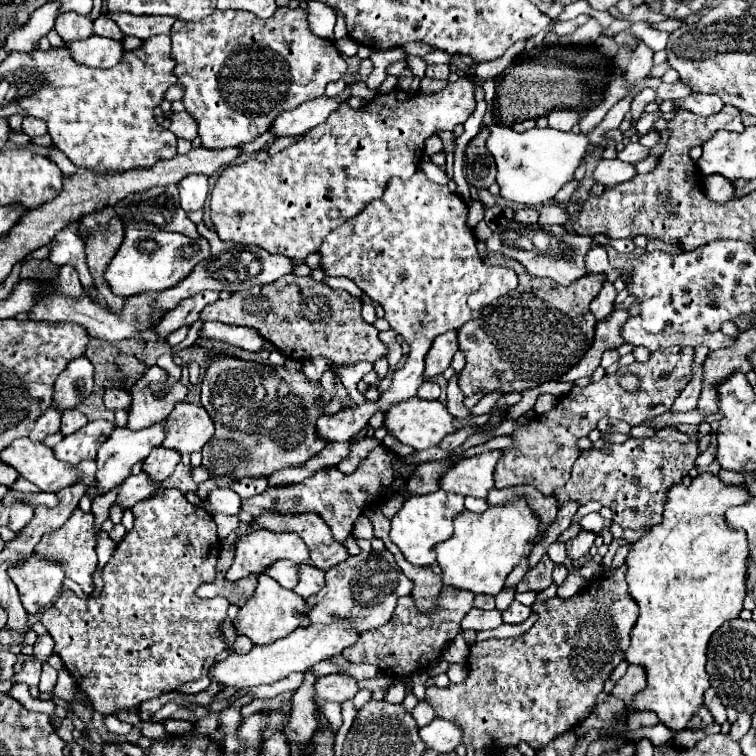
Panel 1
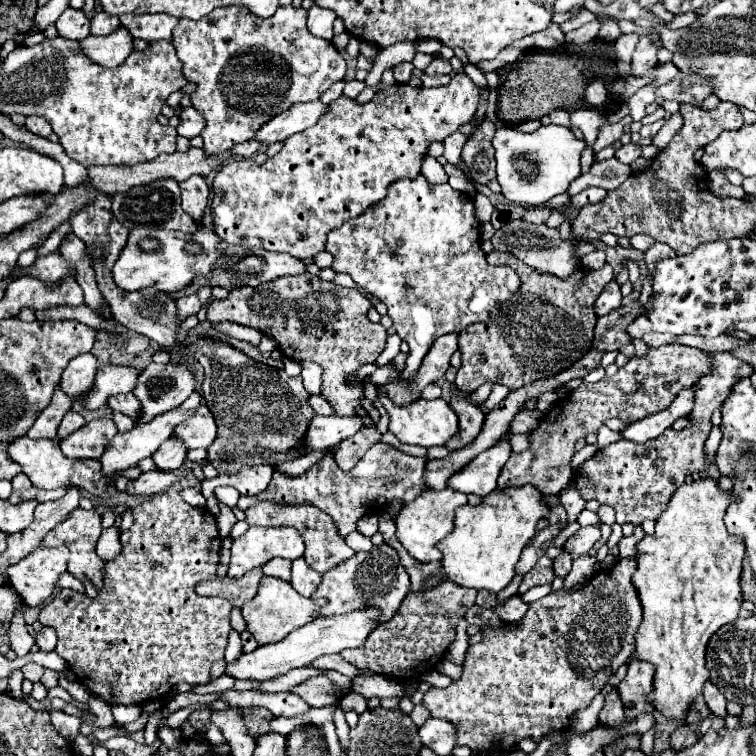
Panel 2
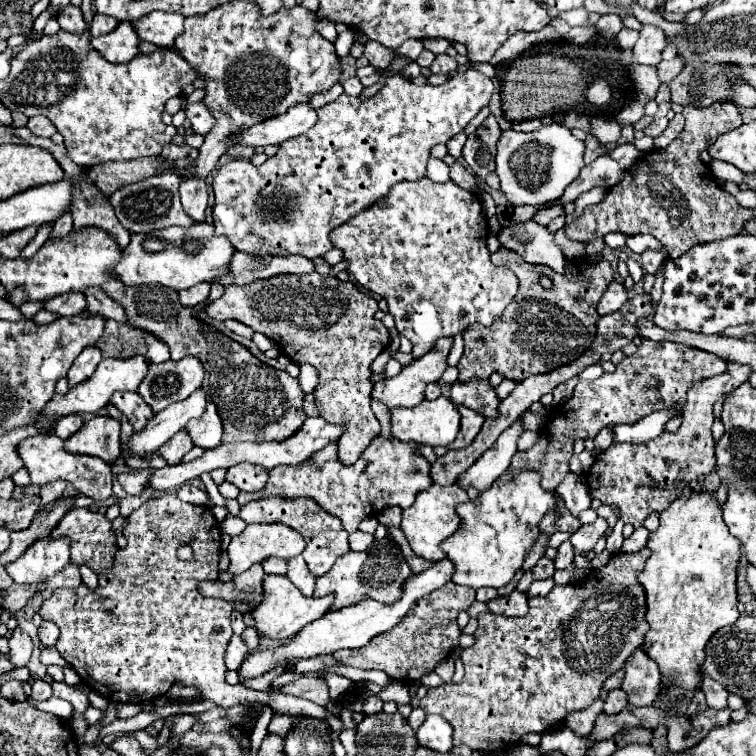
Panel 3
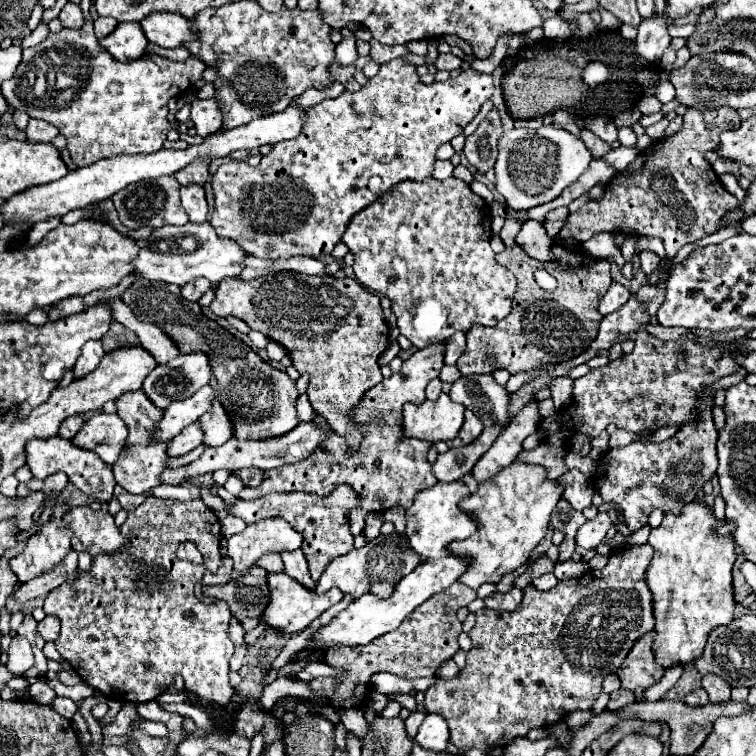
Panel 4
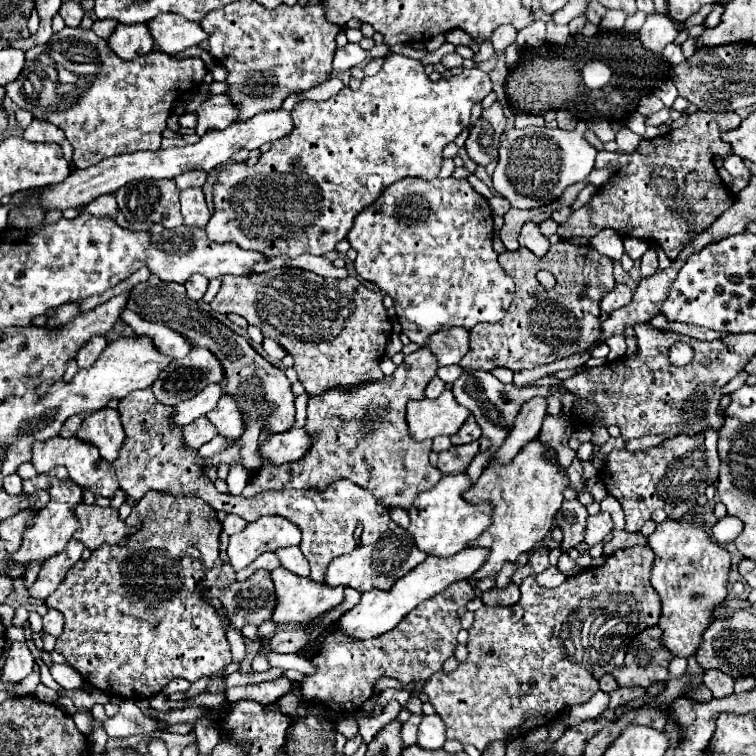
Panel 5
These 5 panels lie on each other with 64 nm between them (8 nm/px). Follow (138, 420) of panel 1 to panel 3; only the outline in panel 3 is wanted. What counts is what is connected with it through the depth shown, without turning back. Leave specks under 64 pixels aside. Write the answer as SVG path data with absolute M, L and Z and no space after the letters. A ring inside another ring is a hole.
M186 356L178 362L150 364L140 388L136 390L152 412L160 412L172 402L186 400L194 390L200 388L204 380L204 366L198 358Z

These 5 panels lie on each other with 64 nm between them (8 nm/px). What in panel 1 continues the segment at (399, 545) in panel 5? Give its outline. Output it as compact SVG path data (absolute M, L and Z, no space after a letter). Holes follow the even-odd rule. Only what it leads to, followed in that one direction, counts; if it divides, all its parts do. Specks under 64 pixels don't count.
M388 550L370 554L360 552L358 556L350 556L326 572L326 586L308 598L308 618L312 624L332 624L330 618L346 618L352 620L350 624L358 634L364 634L384 626L396 608L396 600L408 596L412 588L412 580L404 576Z

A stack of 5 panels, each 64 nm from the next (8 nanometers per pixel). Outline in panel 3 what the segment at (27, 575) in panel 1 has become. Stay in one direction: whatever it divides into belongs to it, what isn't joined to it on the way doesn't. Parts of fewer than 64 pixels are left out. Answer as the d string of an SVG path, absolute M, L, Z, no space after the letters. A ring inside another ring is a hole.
M68 538L36 540L16 562L8 564L6 572L16 584L44 584L70 562Z

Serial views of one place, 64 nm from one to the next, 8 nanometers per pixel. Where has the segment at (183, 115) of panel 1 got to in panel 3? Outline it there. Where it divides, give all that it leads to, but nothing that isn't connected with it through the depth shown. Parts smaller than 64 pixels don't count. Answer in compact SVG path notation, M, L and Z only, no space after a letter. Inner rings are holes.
M202 102L188 104L184 108L184 112L186 112L186 120L190 122L190 128L192 128L194 134L202 134L204 136L214 126L214 118L212 118L212 114L208 112L208 108Z

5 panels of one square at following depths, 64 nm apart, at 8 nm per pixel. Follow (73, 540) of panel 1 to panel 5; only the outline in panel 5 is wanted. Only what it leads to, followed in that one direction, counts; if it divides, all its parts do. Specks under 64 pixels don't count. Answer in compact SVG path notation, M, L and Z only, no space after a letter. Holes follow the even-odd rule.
M76 504L74 516L78 518L78 530L74 532L74 540L80 540L84 548L96 550L100 544L118 544L128 532L136 532L136 528L128 530L122 520L118 520L118 510L110 506L88 506Z

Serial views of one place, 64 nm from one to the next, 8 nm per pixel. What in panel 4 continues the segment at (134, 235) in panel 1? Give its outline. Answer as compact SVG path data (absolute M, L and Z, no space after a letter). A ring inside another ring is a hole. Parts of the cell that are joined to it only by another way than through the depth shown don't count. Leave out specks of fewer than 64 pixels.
M188 222L184 226L164 226L158 230L152 230L148 238L138 238L136 244L140 244L140 252L136 260L132 260L132 274L136 278L144 280L156 280L166 284L184 286L192 282L194 278L208 278L212 284L218 284L224 278L238 276L242 272L242 260L246 258L246 252L228 238L218 238L214 228L204 224Z

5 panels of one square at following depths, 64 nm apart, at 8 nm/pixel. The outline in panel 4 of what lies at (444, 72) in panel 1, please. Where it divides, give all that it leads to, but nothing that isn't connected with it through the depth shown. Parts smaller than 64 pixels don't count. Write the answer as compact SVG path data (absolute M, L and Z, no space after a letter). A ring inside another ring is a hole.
M440 54L440 56L438 56L438 60L434 62L436 70L448 70L448 72L458 70L458 68L460 68L460 64L462 64L462 60L460 60L460 58L456 58L454 54Z

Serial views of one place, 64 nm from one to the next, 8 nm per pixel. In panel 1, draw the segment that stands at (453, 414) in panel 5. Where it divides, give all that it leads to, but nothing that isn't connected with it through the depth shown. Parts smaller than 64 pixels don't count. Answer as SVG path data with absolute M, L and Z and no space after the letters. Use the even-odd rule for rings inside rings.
M412 398L412 400L406 400L406 402L394 404L384 418L384 428L388 430L388 434L398 438L406 446L412 446L414 450L424 450L424 448L430 448L430 446L438 446L438 442L446 434L454 432L452 414L446 410L446 406L440 404L438 400L428 402L428 400L422 400L422 398Z

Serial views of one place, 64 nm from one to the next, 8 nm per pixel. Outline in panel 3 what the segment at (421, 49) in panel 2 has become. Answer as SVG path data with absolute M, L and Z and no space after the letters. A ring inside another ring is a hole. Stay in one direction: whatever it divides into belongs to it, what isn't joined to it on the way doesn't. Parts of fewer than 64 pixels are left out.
M428 38L424 39L423 43L425 49L432 51L436 55L446 53L450 46L450 42L443 38Z

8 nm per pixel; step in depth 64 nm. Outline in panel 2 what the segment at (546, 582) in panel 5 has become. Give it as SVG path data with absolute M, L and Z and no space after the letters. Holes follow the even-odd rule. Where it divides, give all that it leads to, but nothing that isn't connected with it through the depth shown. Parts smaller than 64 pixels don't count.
M544 584L544 586L530 588L528 592L520 594L520 598L522 598L522 600L526 600L526 604L530 604L530 602L534 602L534 600L538 600L538 598L544 598L548 592L550 592L550 584Z

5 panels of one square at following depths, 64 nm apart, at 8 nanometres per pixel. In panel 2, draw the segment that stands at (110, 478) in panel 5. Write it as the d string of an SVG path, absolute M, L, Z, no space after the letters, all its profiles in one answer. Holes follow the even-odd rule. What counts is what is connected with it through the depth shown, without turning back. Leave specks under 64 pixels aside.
M22 436L8 446L8 458L22 466L22 472L30 478L30 482L36 488L54 490L60 486L76 486L76 488L86 490L88 494L100 498L100 496L106 496L108 486L110 486L106 482L106 476L102 474L102 466L98 460L70 460L70 458L62 456L56 440L30 440L28 436Z

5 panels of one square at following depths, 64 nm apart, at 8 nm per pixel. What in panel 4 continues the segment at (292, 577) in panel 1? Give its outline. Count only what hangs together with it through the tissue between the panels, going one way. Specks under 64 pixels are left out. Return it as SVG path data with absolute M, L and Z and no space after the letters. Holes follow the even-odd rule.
M266 554L256 564L262 566L266 572L282 572L284 570L284 564L282 564L280 554Z

